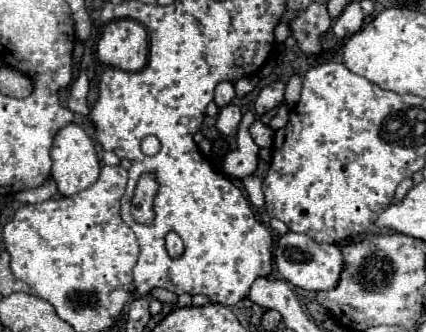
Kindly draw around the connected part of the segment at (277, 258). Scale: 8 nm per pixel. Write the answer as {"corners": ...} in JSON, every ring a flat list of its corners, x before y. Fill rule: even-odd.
{"corners":[[288,232,276,240,274,248,274,262,276,270,282,274,284,280,292,282,304,290,332,290,340,282,340,274,344,270,344,256,336,244,318,244,306,234]]}

